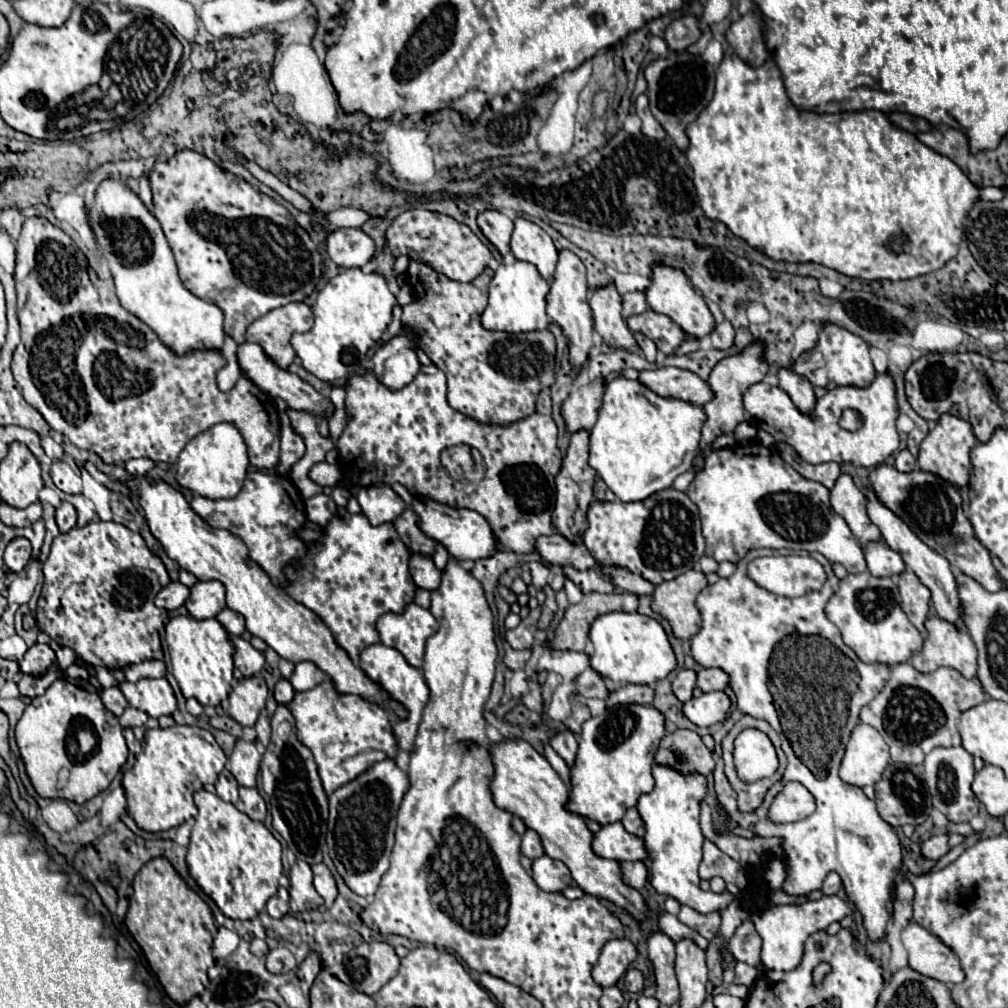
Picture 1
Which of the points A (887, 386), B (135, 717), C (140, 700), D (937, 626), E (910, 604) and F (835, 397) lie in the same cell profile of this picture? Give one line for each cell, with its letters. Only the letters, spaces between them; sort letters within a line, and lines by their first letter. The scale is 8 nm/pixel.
A F
B
C
D
E

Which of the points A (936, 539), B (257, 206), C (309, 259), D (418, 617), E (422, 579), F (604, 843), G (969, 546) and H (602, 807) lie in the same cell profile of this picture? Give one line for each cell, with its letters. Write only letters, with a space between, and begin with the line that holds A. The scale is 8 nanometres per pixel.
A G
B C
D
E
F
H

